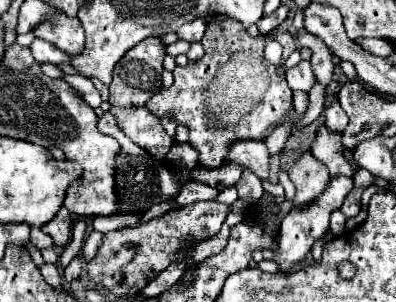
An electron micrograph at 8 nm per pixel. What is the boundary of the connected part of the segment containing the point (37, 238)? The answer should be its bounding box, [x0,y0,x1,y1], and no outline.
[30,227,54,249]

